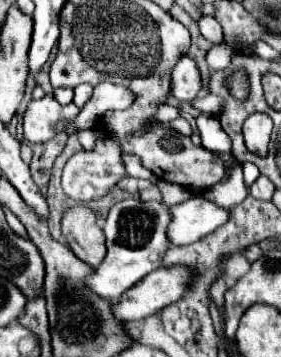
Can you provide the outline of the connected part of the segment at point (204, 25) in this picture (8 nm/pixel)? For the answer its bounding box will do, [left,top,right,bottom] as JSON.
[198,16,223,44]

